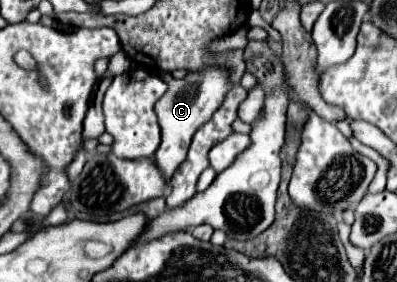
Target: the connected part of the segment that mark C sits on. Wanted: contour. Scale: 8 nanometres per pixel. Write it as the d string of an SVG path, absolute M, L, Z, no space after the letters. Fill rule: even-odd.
M223 68L189 72L189 76L183 80L169 80L167 94L155 104L155 112L159 116L159 126L161 126L161 146L155 152L155 164L167 182L171 174L175 174L177 166L183 164L195 130L203 126L207 118L211 118L211 114L223 102L229 88L231 84L227 80L227 70Z

